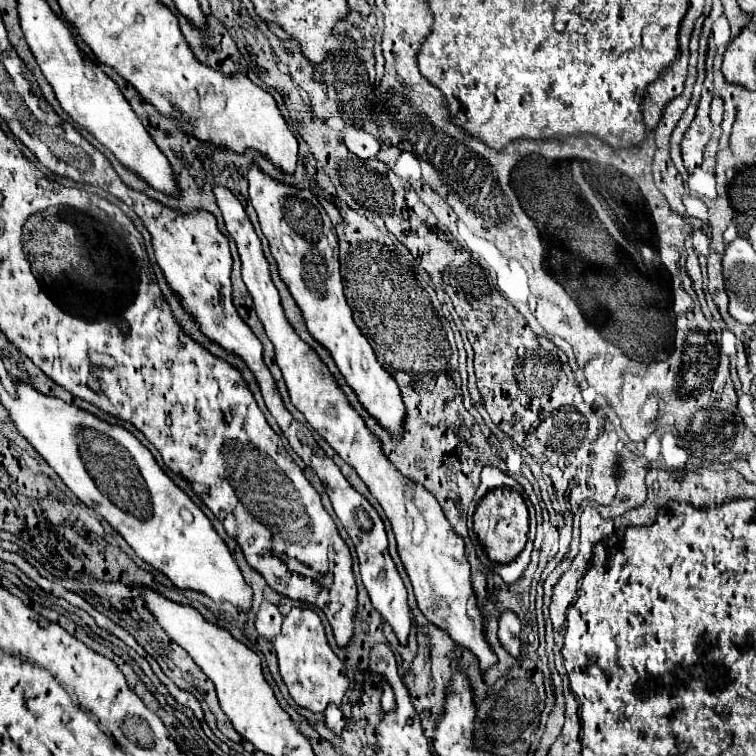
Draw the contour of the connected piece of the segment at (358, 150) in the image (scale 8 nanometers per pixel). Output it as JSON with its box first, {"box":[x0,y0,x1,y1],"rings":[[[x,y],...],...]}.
{"box":[342,125,380,159],"rings":[[[350,125],[350,127],[344,127],[342,129],[344,133],[344,143],[348,145],[348,149],[358,155],[360,159],[372,159],[376,157],[378,149],[380,149],[380,143],[366,131]]]}

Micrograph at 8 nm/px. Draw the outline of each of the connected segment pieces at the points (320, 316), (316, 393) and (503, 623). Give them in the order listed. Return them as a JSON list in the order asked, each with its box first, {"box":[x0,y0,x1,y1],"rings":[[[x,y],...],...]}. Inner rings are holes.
[{"box":[248,163,404,433],"rings":[[[256,163],[248,171],[248,191],[252,207],[258,213],[262,233],[270,243],[272,257],[278,263],[282,281],[288,285],[294,301],[298,303],[308,331],[330,351],[340,373],[356,391],[360,403],[392,433],[400,433],[404,419],[404,403],[396,381],[378,363],[368,339],[362,335],[352,319],[350,305],[344,297],[338,239],[330,217],[310,189],[286,185],[266,175]]]},{"box":[214,185,496,669],"rings":[[[216,185],[214,187],[214,195],[216,195],[216,203],[222,211],[222,217],[224,217],[224,223],[226,223],[226,231],[230,233],[230,237],[236,241],[236,247],[238,247],[238,253],[240,253],[240,259],[242,259],[242,281],[246,283],[252,299],[254,299],[254,309],[266,329],[266,335],[268,339],[272,341],[274,349],[276,349],[276,363],[284,375],[284,381],[286,381],[286,387],[288,387],[288,393],[290,393],[290,399],[294,403],[294,407],[306,417],[306,421],[310,423],[310,427],[330,443],[330,447],[358,473],[358,477],[368,485],[370,493],[378,499],[378,503],[382,505],[386,517],[390,519],[392,523],[392,529],[394,529],[394,535],[396,535],[396,543],[398,543],[398,555],[402,559],[402,565],[412,581],[412,587],[414,587],[414,595],[416,595],[416,601],[418,601],[418,607],[420,611],[426,615],[426,619],[430,623],[434,623],[436,627],[440,629],[446,629],[452,637],[454,643],[470,649],[478,659],[480,659],[480,669],[488,669],[490,665],[496,663],[496,655],[492,653],[490,645],[486,643],[484,635],[482,635],[482,615],[480,615],[480,609],[476,605],[476,597],[474,597],[474,591],[472,591],[472,585],[470,585],[470,565],[464,557],[464,541],[462,537],[450,527],[448,519],[444,517],[438,501],[418,483],[406,479],[396,467],[392,467],[390,459],[386,457],[386,453],[382,451],[382,441],[366,427],[362,415],[352,407],[352,403],[348,401],[346,393],[342,391],[342,387],[336,383],[334,375],[328,371],[328,367],[324,365],[324,361],[318,357],[318,353],[308,345],[304,343],[298,333],[294,331],[294,327],[288,323],[286,319],[286,313],[280,305],[280,295],[278,295],[278,289],[276,285],[272,283],[272,277],[270,277],[270,267],[268,267],[268,261],[264,257],[264,251],[262,251],[262,243],[252,227],[252,221],[248,219],[242,203],[238,201],[236,195],[232,195],[232,191],[228,187],[220,187]]]},{"box":[498,611,520,659],"rings":[[[504,611],[498,621],[498,641],[514,657],[520,659],[520,621],[512,611]]]}]

